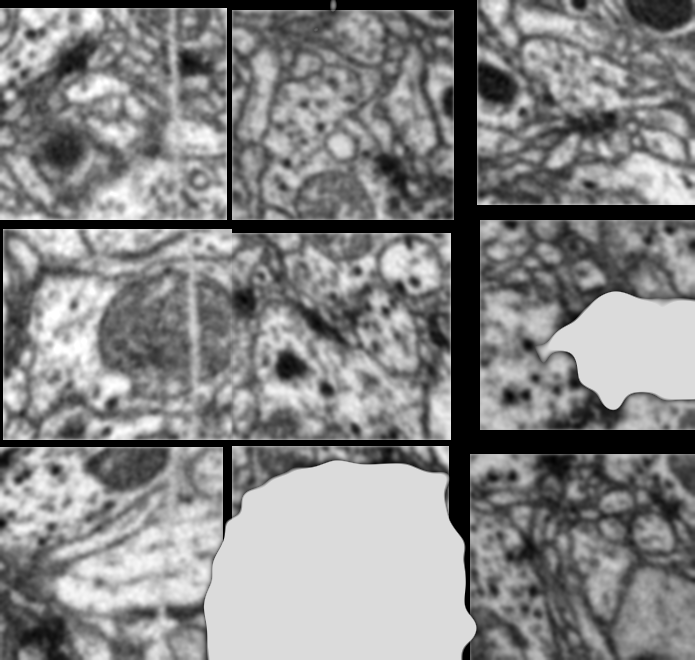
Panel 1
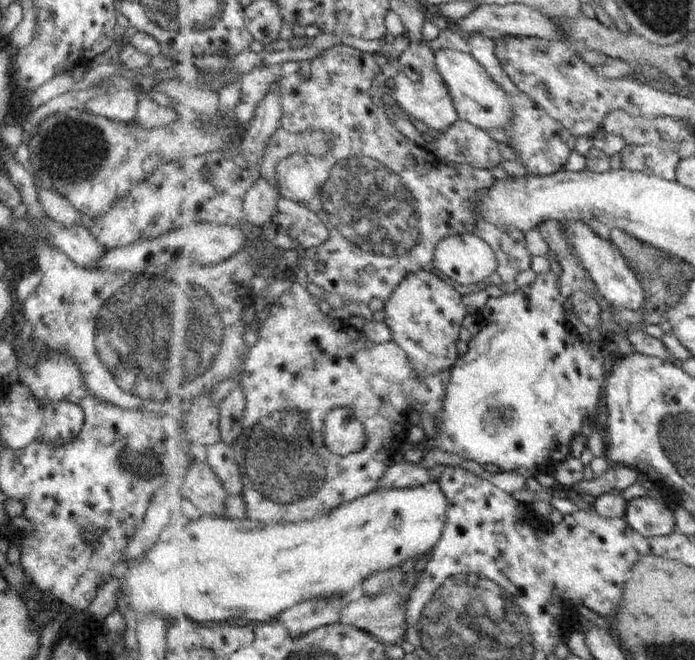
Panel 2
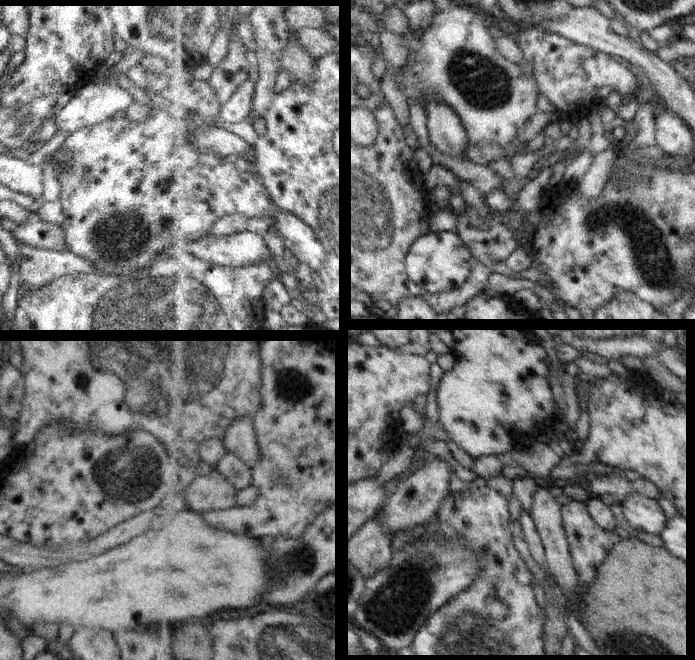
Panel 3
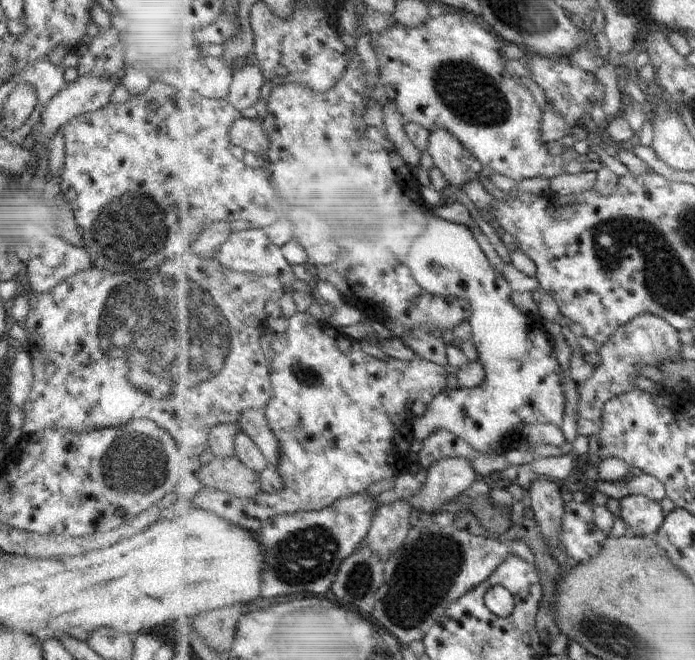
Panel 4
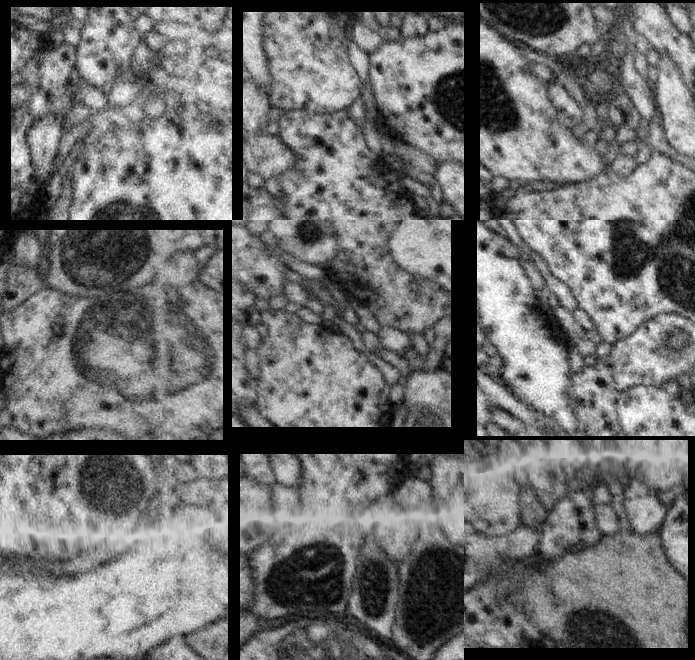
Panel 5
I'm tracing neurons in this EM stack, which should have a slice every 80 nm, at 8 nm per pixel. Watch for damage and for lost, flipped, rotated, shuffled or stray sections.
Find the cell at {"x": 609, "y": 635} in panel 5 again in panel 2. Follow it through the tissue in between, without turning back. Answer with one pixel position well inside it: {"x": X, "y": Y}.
{"x": 674, "y": 627}

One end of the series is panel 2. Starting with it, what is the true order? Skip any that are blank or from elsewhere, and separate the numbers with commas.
2, 1, 3, 4, 5

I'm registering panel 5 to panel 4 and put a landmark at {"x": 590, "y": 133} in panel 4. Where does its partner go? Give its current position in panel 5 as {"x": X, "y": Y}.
{"x": 603, "y": 124}

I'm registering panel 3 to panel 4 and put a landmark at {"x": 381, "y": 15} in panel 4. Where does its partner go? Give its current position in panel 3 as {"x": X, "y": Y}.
{"x": 386, "y": 4}

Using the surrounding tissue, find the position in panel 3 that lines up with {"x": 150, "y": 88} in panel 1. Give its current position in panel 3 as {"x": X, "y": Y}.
{"x": 155, "y": 98}

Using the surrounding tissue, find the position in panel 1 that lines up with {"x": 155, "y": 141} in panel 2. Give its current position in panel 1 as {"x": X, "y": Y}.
{"x": 144, "y": 146}

